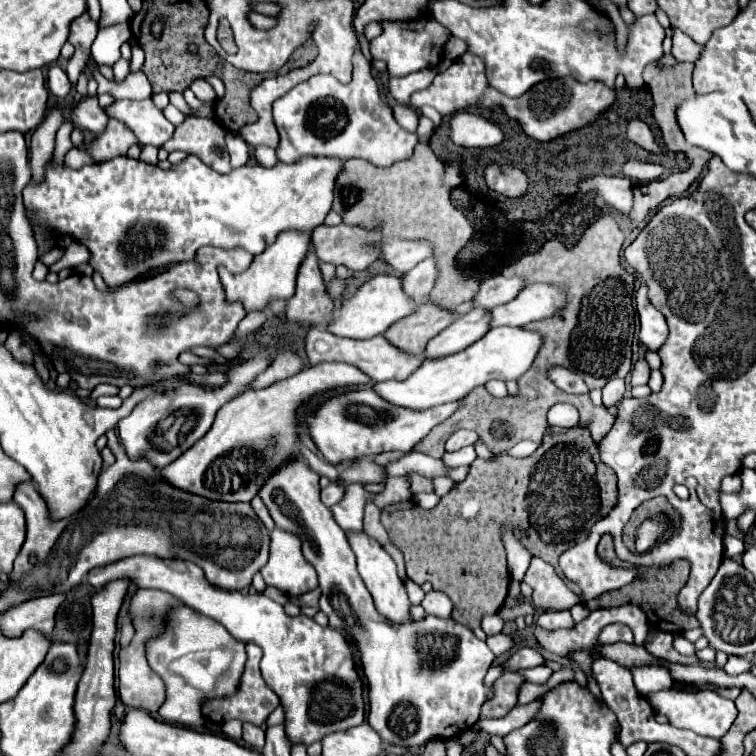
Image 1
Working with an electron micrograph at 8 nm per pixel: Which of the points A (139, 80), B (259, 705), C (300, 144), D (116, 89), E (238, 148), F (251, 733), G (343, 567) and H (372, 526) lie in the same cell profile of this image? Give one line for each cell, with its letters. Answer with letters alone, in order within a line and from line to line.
A D
B
C
E
F
G
H

